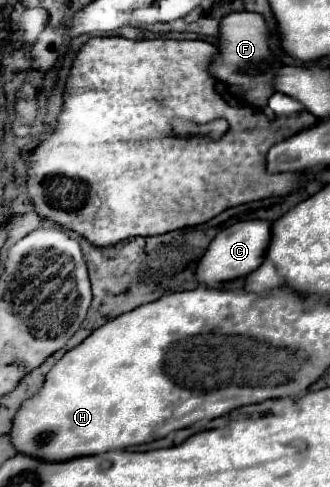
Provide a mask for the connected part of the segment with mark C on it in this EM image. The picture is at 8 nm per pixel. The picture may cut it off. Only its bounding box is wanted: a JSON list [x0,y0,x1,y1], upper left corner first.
[194,219,270,287]

